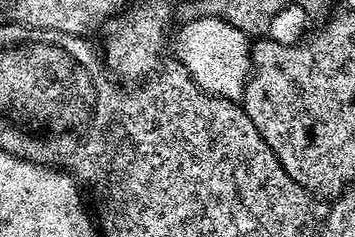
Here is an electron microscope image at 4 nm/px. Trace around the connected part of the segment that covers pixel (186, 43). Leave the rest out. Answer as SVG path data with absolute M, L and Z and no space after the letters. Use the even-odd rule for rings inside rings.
M198 17L184 24L177 33L176 60L189 72L193 82L215 97L244 98L245 83L249 79L250 38L220 17Z

